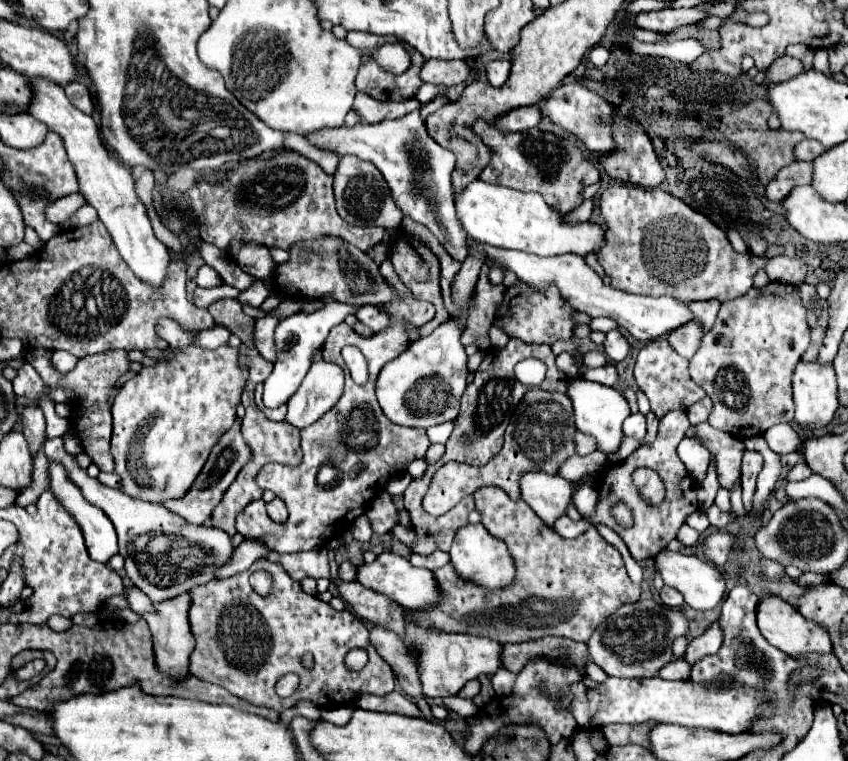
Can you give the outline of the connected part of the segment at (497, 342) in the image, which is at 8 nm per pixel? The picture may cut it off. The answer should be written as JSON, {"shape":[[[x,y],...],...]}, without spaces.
{"shape":[[[491,326],[491,330],[489,330],[489,342],[491,342],[491,346],[493,348],[505,348],[505,344],[509,342],[509,338],[503,334],[503,328],[499,328],[499,326]]]}

